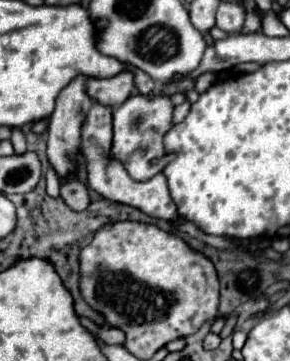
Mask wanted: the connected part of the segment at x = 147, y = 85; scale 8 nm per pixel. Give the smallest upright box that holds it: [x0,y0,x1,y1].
[133,69,155,95]

